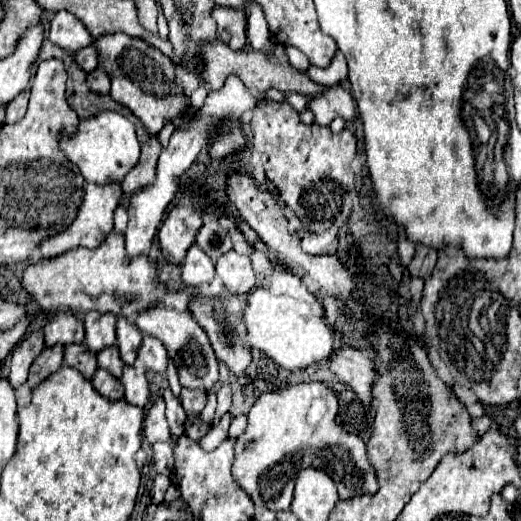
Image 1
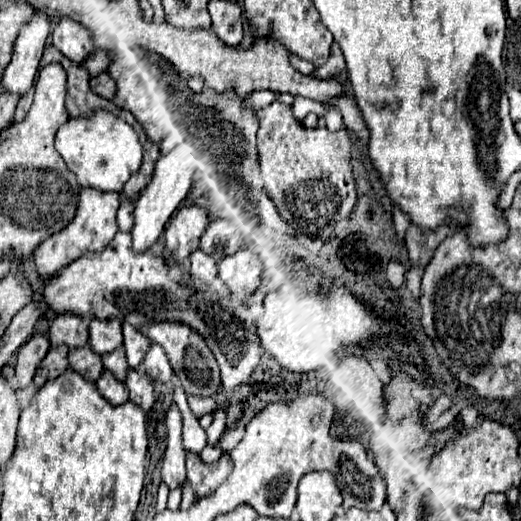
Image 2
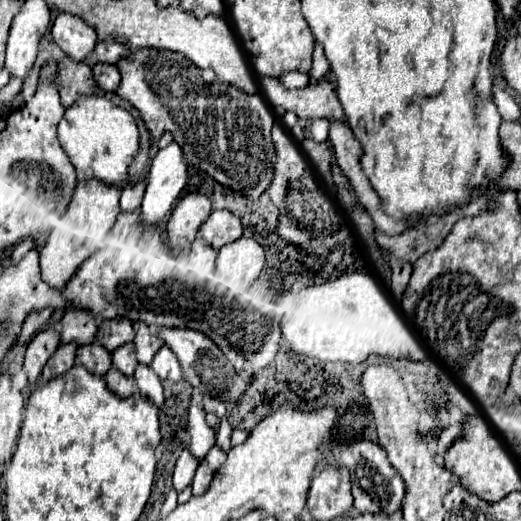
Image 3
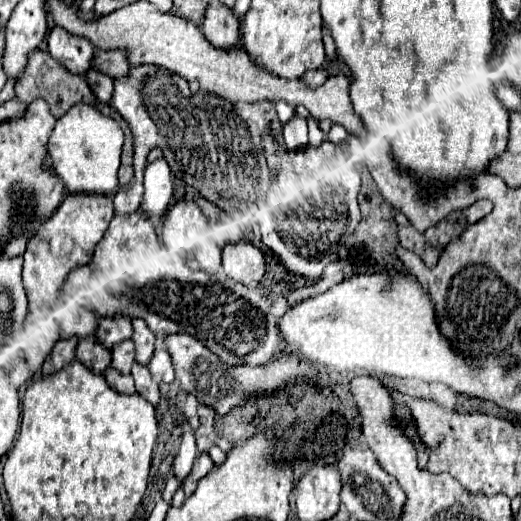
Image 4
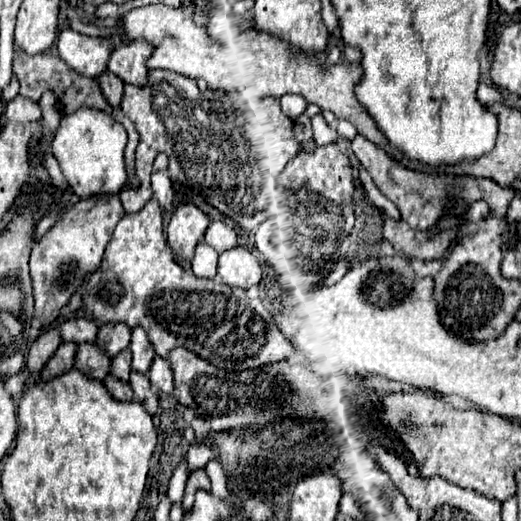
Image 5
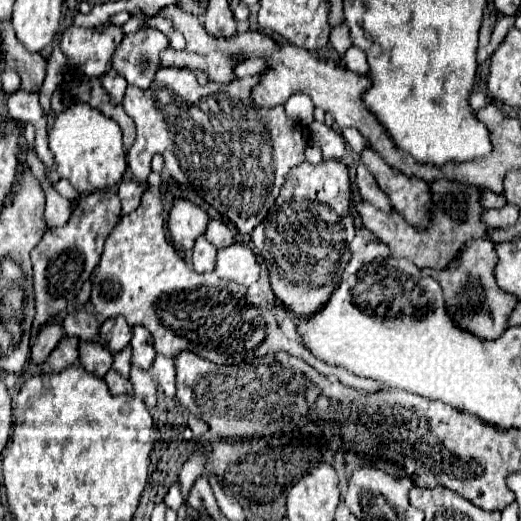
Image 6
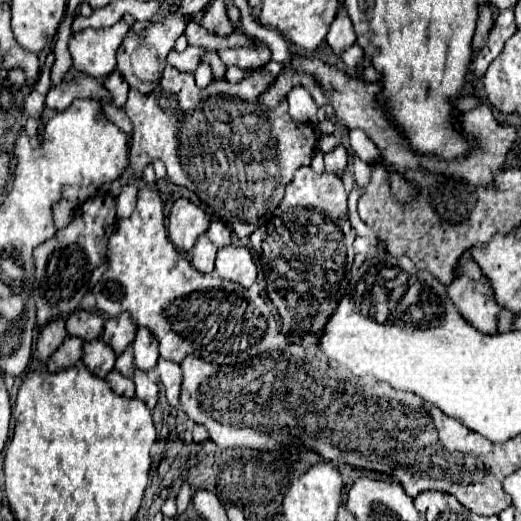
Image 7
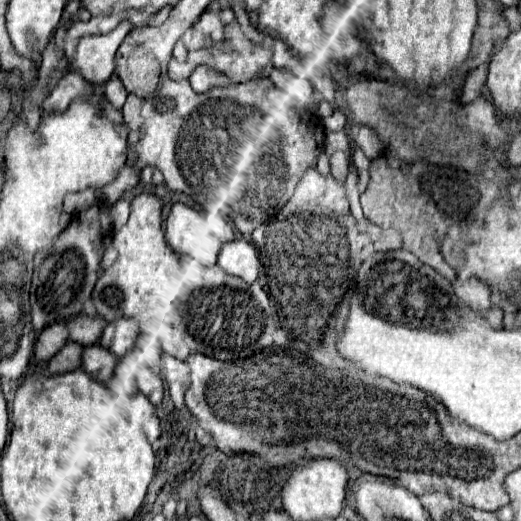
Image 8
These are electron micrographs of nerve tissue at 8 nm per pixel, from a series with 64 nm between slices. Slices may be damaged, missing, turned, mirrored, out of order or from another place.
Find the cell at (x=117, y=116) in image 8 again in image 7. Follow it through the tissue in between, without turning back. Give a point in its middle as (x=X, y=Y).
(x=75, y=85)

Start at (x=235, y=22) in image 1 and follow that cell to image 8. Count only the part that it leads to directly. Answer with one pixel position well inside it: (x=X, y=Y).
(x=210, y=31)

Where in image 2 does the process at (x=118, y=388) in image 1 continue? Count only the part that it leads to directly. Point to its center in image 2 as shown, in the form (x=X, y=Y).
(x=117, y=392)

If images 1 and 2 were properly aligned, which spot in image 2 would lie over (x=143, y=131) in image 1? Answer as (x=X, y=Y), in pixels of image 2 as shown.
(x=146, y=134)

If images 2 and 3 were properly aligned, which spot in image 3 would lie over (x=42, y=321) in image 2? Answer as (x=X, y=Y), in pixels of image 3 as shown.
(x=48, y=318)

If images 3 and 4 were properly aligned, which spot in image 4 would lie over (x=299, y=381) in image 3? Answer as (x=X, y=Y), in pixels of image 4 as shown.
(x=288, y=382)

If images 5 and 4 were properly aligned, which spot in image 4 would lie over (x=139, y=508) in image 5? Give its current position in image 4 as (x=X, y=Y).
(x=143, y=501)

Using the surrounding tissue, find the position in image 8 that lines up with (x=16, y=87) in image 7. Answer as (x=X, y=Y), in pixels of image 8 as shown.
(x=13, y=92)

